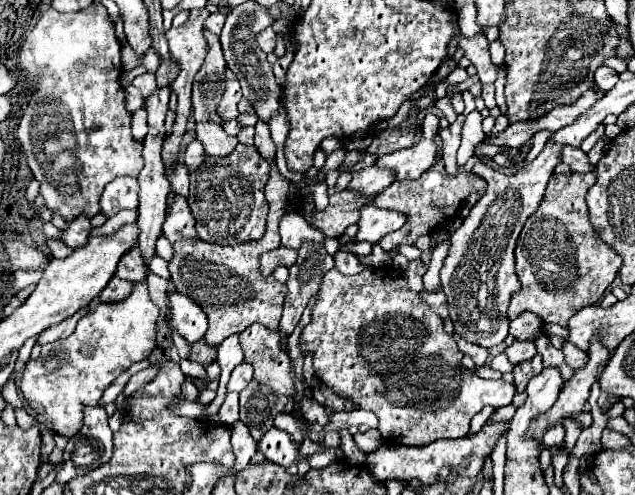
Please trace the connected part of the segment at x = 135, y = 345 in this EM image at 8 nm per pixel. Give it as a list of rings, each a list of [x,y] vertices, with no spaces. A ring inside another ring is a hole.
[[[136,283],[134,289],[132,289],[132,295],[130,295],[128,299],[120,301],[120,303],[100,303],[96,309],[92,309],[86,317],[82,317],[82,319],[78,321],[76,331],[74,331],[68,339],[62,339],[62,343],[50,343],[50,345],[44,345],[40,357],[38,357],[38,359],[32,359],[32,361],[26,363],[26,369],[24,369],[22,379],[20,379],[20,391],[22,391],[24,399],[28,401],[28,405],[30,405],[30,407],[36,411],[36,415],[38,415],[42,421],[46,421],[58,435],[74,437],[74,435],[80,431],[82,423],[84,423],[84,407],[86,407],[86,405],[98,405],[98,399],[102,397],[104,389],[106,389],[106,387],[108,387],[108,385],[110,385],[122,371],[126,371],[130,365],[134,365],[134,363],[146,359],[146,357],[150,357],[150,353],[152,353],[152,349],[154,349],[154,339],[156,339],[156,319],[158,319],[158,313],[160,313],[160,309],[152,303],[152,299],[150,299],[150,295],[148,295],[148,287],[146,287],[146,283]]]

